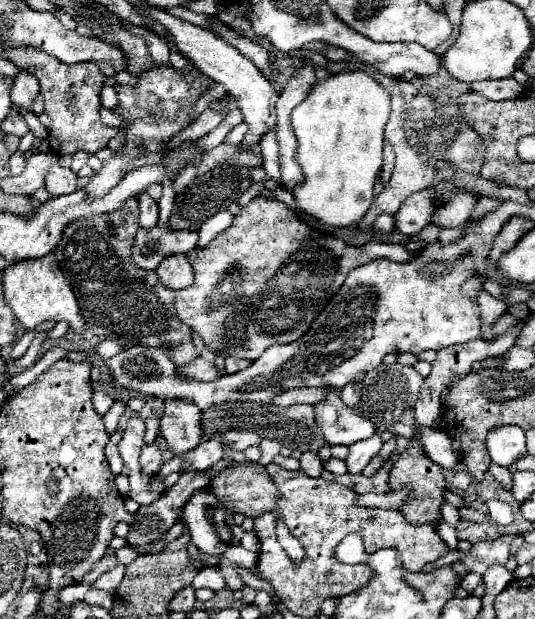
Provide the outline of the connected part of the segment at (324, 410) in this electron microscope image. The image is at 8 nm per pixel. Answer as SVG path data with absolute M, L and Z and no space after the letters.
M330 394L324 402L316 404L316 424L322 428L328 444L354 444L370 438L376 428L358 410L344 406L338 394Z

